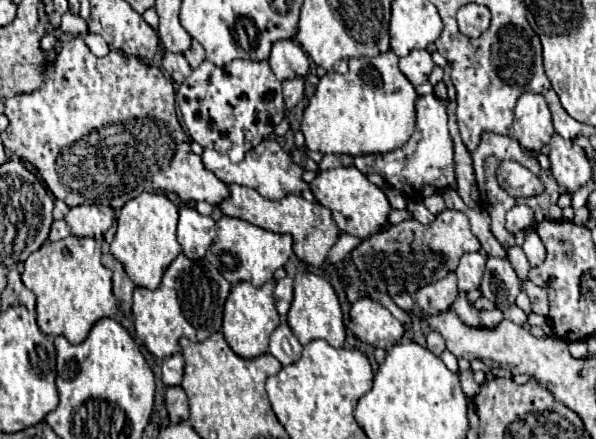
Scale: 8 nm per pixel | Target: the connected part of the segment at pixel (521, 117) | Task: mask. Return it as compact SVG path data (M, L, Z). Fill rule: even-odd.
M525 92L519 96L513 124L515 138L527 150L541 150L555 132L547 102L541 94L535 92Z

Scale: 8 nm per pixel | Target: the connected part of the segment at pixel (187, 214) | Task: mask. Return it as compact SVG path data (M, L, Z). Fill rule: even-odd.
M181 206L177 240L183 248L183 254L191 260L205 258L207 248L215 240L215 220L211 216L199 214L191 206Z

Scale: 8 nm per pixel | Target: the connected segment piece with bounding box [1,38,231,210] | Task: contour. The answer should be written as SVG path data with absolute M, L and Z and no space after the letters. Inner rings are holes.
M73 38L69 42L63 44L61 52L55 56L53 62L49 62L49 66L43 72L43 84L39 90L31 92L31 94L15 94L9 98L1 98L3 106L5 106L5 116L9 118L9 128L1 134L3 146L17 154L19 158L31 162L39 174L43 174L41 178L47 182L47 188L53 192L53 196L57 200L63 200L67 206L81 206L81 204L103 204L103 206L111 206L113 210L121 210L131 198L139 196L141 192L157 192L157 190L167 190L167 192L175 192L183 202L199 202L205 200L213 206L219 206L223 200L227 200L231 196L229 186L223 184L221 180L215 178L215 174L211 174L209 170L203 168L201 158L195 156L191 152L191 140L185 134L185 130L181 128L177 114L175 114L175 90L169 78L165 78L165 74L161 72L161 68L157 66L149 66L145 64L141 58L135 56L127 56L121 50L111 50L105 58L97 58L95 54L89 52L89 48L83 44L81 38Z

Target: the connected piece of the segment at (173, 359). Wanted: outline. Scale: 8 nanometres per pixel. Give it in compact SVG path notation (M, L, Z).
M173 354L163 360L161 378L163 378L165 386L181 384L181 380L183 380L183 356L181 354Z

